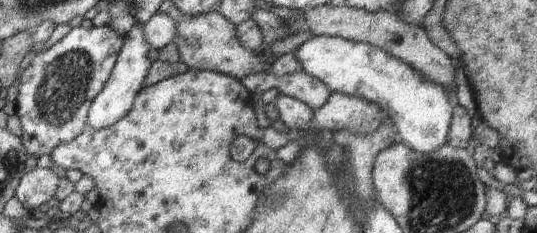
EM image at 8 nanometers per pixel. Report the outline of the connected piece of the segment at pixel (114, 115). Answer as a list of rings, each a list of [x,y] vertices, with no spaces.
[[[135,23],[123,39],[115,66],[110,74],[109,80],[105,83],[103,90],[93,99],[88,110],[88,124],[94,129],[104,129],[119,122],[133,106],[135,97],[144,87],[144,80],[151,68],[149,61],[149,50],[152,46],[145,40],[143,32],[144,25]]]

